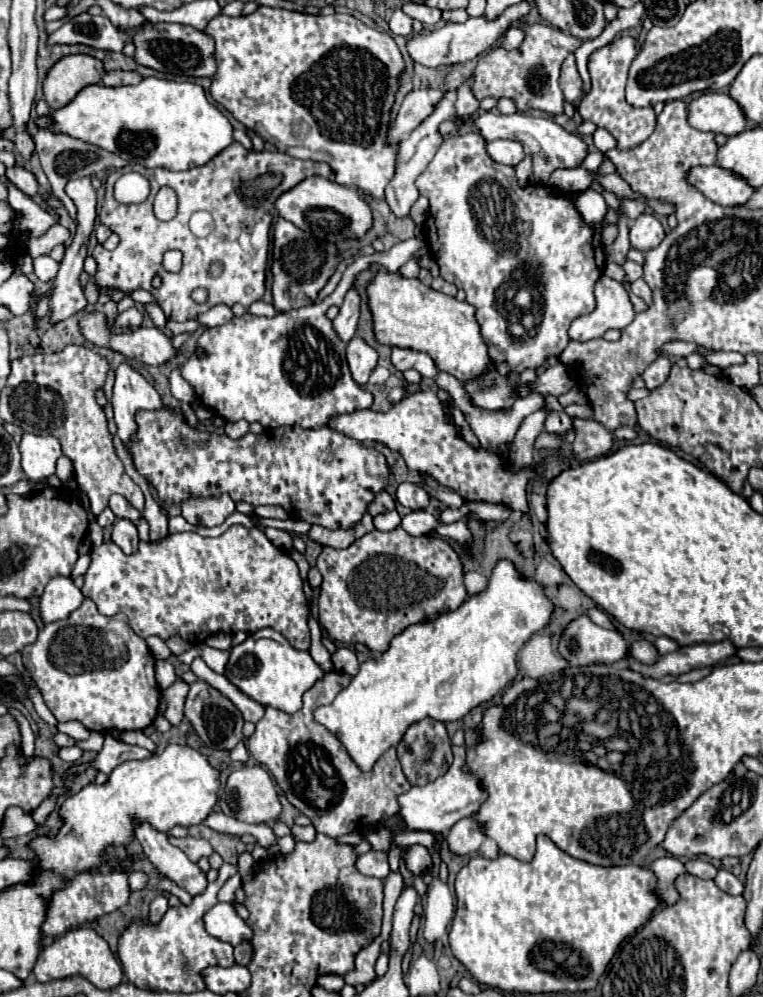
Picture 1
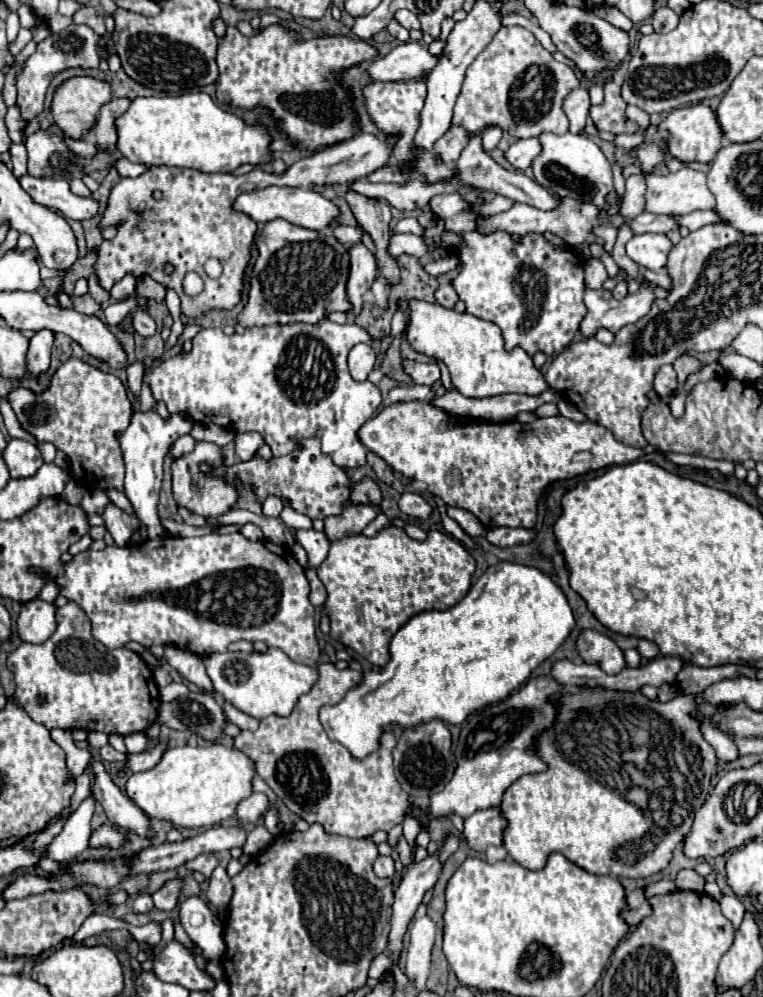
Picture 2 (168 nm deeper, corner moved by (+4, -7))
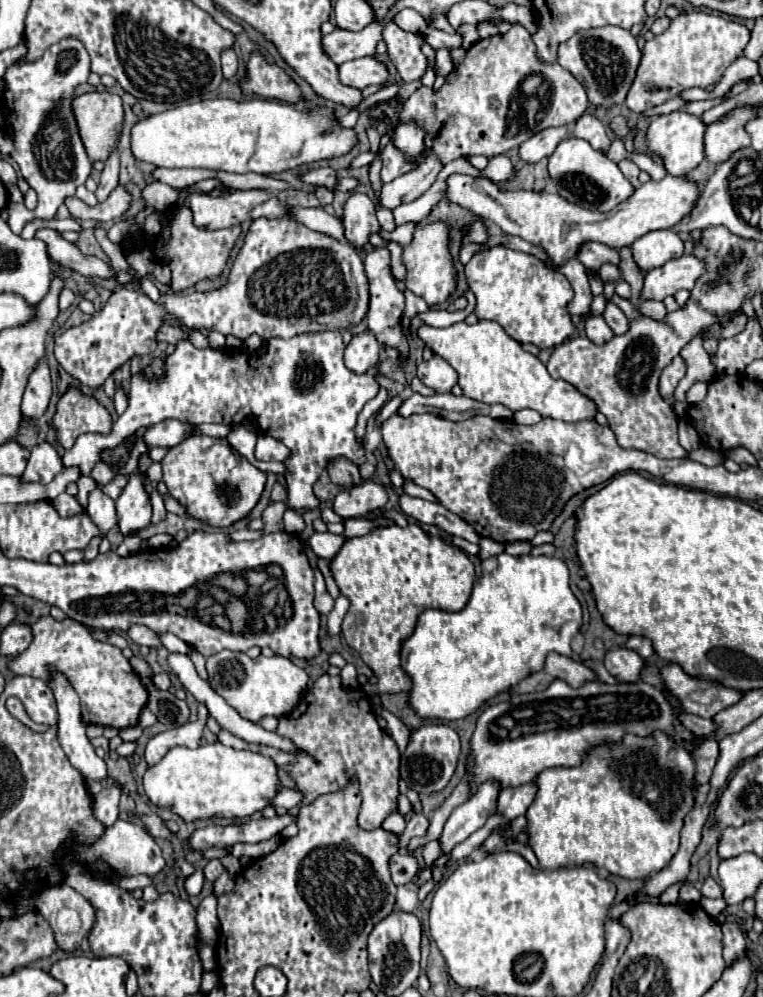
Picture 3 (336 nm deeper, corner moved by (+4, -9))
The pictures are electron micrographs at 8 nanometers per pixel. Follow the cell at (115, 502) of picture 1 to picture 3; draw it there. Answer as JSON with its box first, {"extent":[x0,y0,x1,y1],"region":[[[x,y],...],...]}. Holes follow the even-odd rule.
{"extent":[51,495,83,517],"region":[[[59,495],[51,501],[51,505],[55,507],[55,511],[59,511],[59,515],[63,517],[71,517],[71,515],[77,515],[77,513],[83,513],[83,507],[77,503],[77,499],[73,495]]]}

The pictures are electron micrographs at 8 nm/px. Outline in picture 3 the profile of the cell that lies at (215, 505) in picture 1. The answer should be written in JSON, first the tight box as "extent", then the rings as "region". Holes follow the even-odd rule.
{"extent":[161,435,267,527],"region":[[[197,435],[167,451],[161,459],[163,481],[173,499],[177,499],[191,519],[211,527],[229,527],[245,519],[261,499],[267,473],[253,467],[239,455],[227,439]]]}

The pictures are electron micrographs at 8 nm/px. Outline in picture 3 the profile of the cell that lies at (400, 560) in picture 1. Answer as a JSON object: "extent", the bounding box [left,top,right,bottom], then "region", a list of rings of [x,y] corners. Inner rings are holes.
{"extent":[331,525,475,697],"region":[[[419,525],[375,527],[363,537],[345,539],[341,551],[331,561],[331,571],[341,593],[351,601],[351,607],[343,619],[341,633],[349,647],[359,651],[361,659],[373,669],[379,679],[375,689],[363,689],[367,697],[381,697],[385,693],[401,693],[411,689],[411,677],[401,669],[401,647],[405,639],[415,631],[417,617],[425,609],[461,611],[471,597],[475,581],[475,567],[469,557],[441,537],[427,535]]]}

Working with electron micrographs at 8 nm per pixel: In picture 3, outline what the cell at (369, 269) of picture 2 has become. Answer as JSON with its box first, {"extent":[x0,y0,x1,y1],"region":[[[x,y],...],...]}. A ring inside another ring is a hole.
{"extent":[343,193,381,245],"region":[[[351,193],[343,207],[343,229],[345,237],[353,245],[363,245],[369,241],[371,233],[379,233],[381,225],[375,215],[373,201],[363,193]]]}

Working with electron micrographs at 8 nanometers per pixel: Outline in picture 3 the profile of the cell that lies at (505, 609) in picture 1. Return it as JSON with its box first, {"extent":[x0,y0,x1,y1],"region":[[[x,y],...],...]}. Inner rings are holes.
{"extent":[403,553,622,719],"region":[[[501,553],[481,561],[481,577],[473,585],[473,595],[469,603],[455,613],[441,609],[427,609],[413,631],[413,635],[403,643],[403,669],[413,679],[411,687],[411,707],[427,719],[461,719],[475,713],[485,701],[511,689],[531,671],[539,671],[549,653],[571,655],[575,661],[592,668],[601,681],[607,684],[622,683],[611,676],[602,663],[582,660],[573,652],[571,641],[579,633],[583,623],[583,609],[579,599],[569,587],[569,569],[563,559],[547,555],[523,555],[513,557]]]}

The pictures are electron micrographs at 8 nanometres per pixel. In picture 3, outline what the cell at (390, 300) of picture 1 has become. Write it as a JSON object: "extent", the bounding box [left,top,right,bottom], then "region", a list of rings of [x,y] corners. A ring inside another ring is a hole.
{"extent":[417,321,599,423],"region":[[[461,321],[447,329],[423,325],[417,335],[435,355],[443,357],[459,373],[459,385],[465,397],[483,403],[501,403],[513,413],[521,409],[535,409],[541,417],[561,419],[565,423],[593,419],[599,413],[587,395],[579,393],[563,379],[553,379],[547,367],[535,355],[523,351],[521,345],[495,321],[479,321],[475,325]]]}

